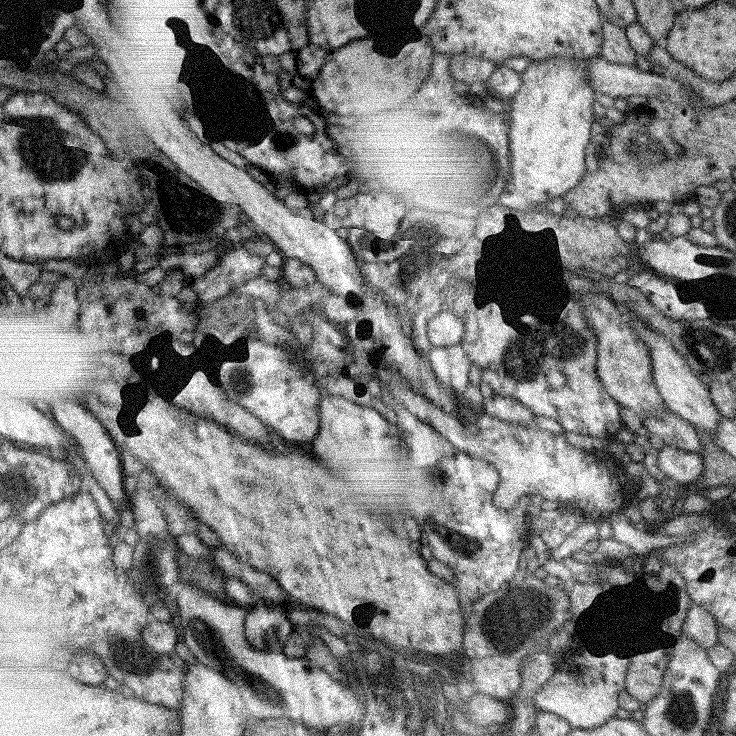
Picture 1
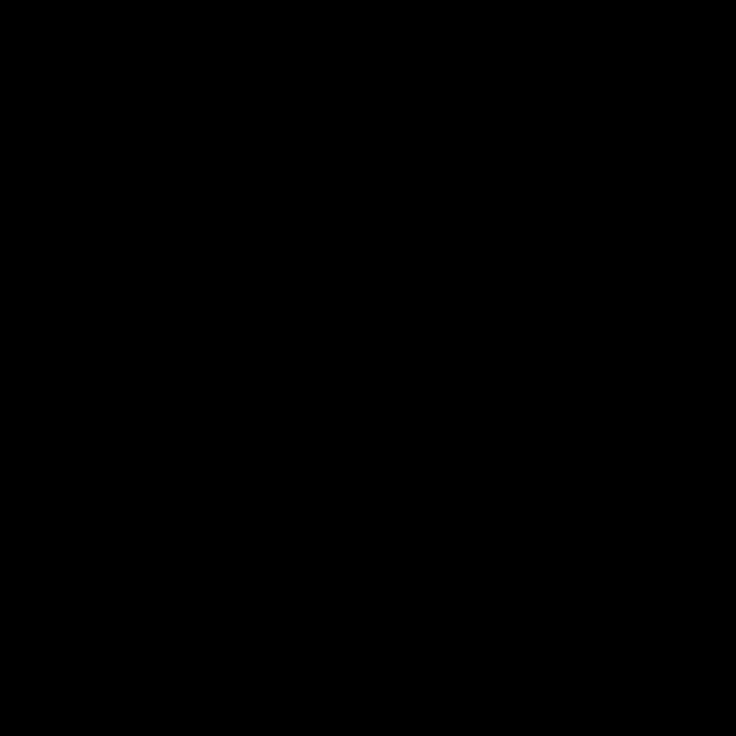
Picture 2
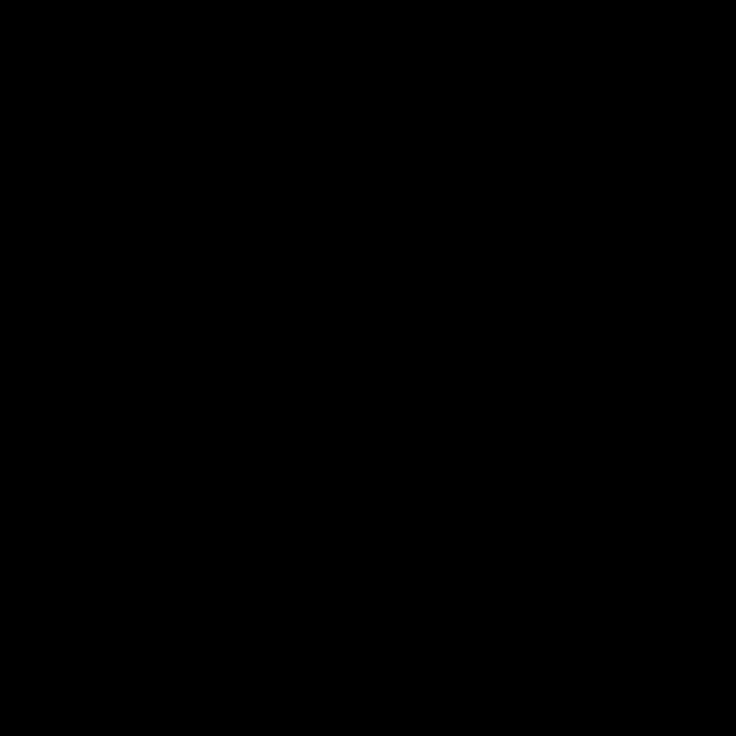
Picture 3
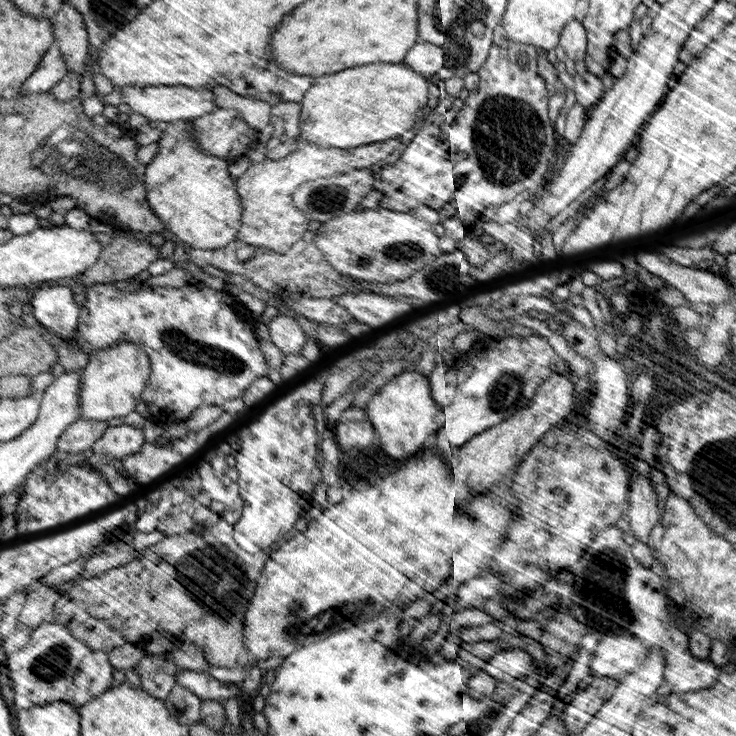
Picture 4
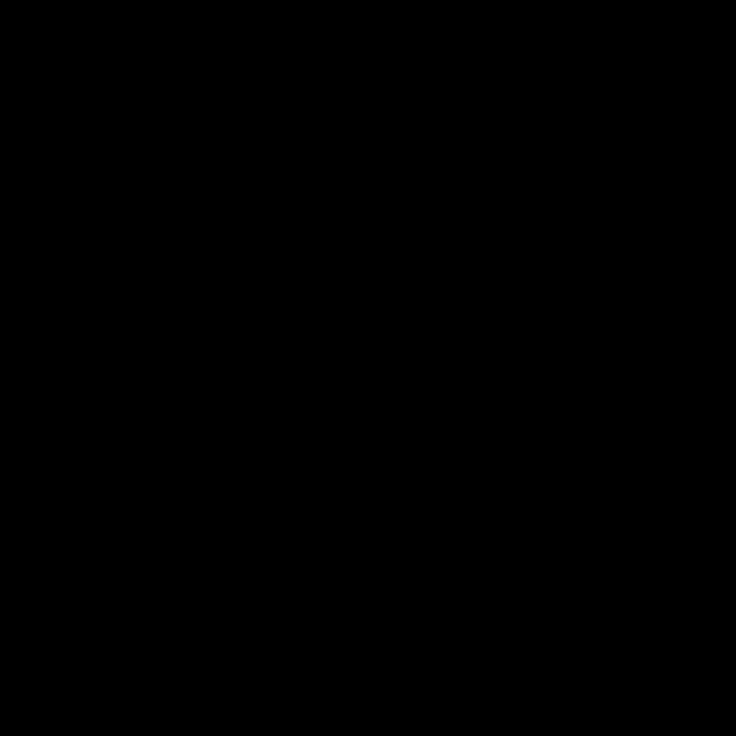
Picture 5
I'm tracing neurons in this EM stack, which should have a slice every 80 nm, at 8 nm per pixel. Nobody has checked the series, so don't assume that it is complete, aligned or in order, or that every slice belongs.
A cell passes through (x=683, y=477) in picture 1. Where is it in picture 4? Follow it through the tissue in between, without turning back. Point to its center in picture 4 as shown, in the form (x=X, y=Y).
(x=122, y=441)

